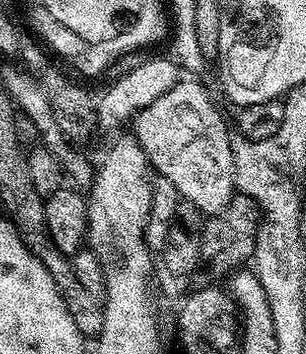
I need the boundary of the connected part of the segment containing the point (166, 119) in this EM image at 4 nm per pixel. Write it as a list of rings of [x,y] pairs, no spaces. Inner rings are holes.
[[[178,79],[167,94],[140,108],[132,117],[131,132],[147,154],[154,173],[167,178],[180,199],[193,203],[203,214],[212,214],[222,212],[235,195],[233,140],[216,102],[203,85],[193,80]]]

